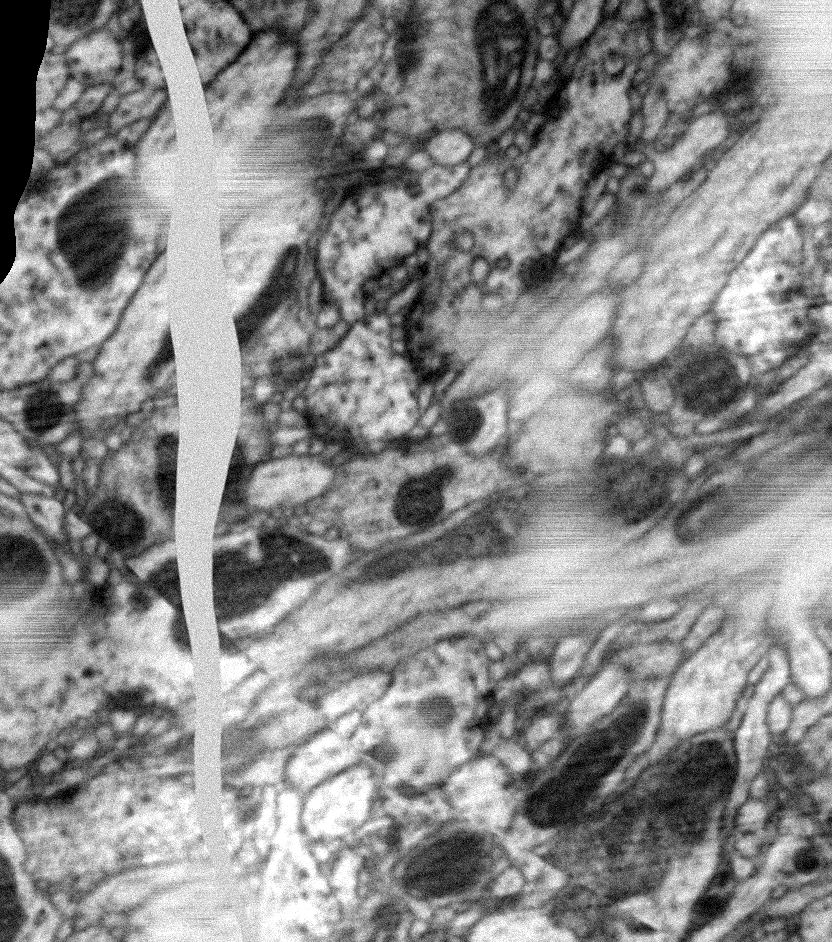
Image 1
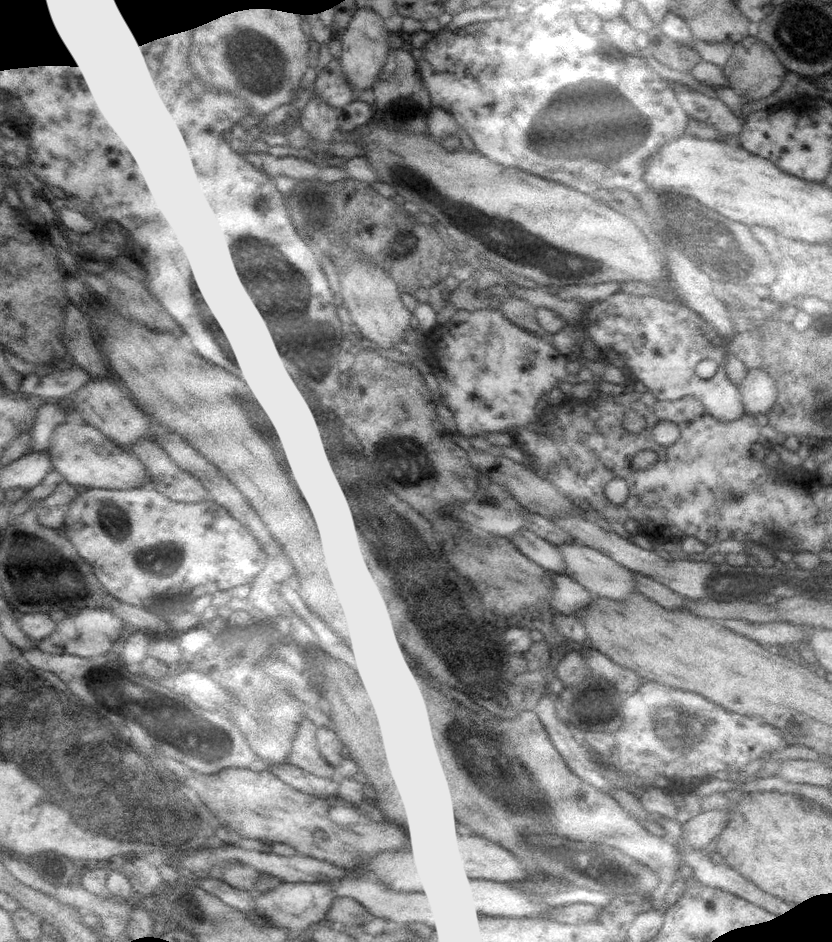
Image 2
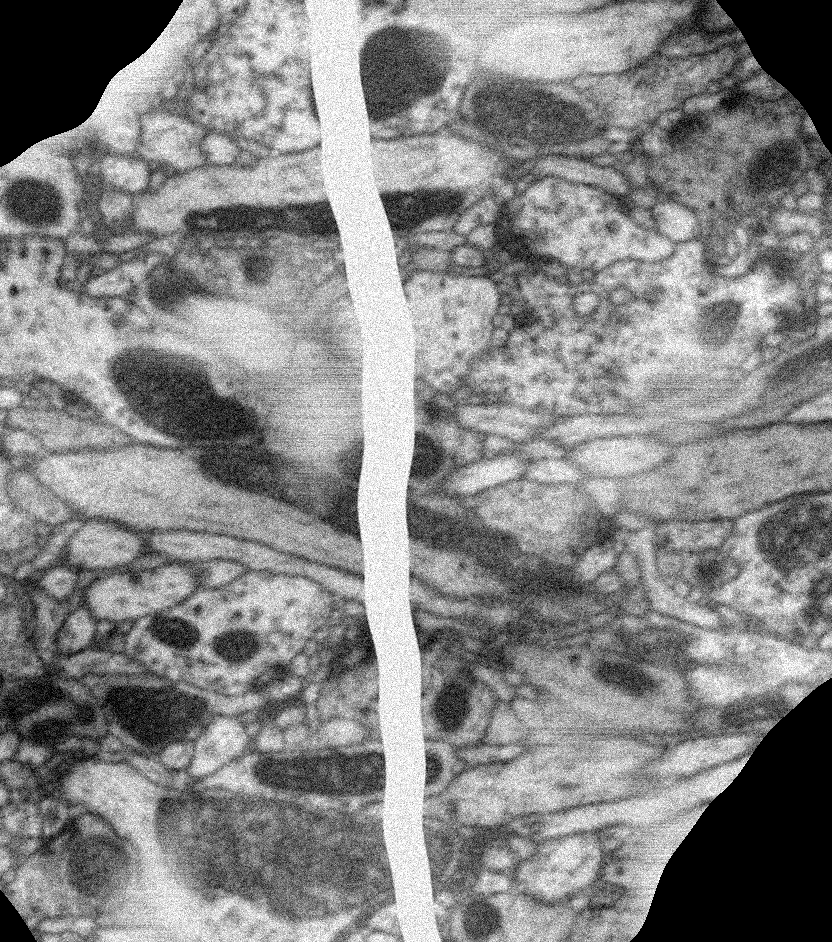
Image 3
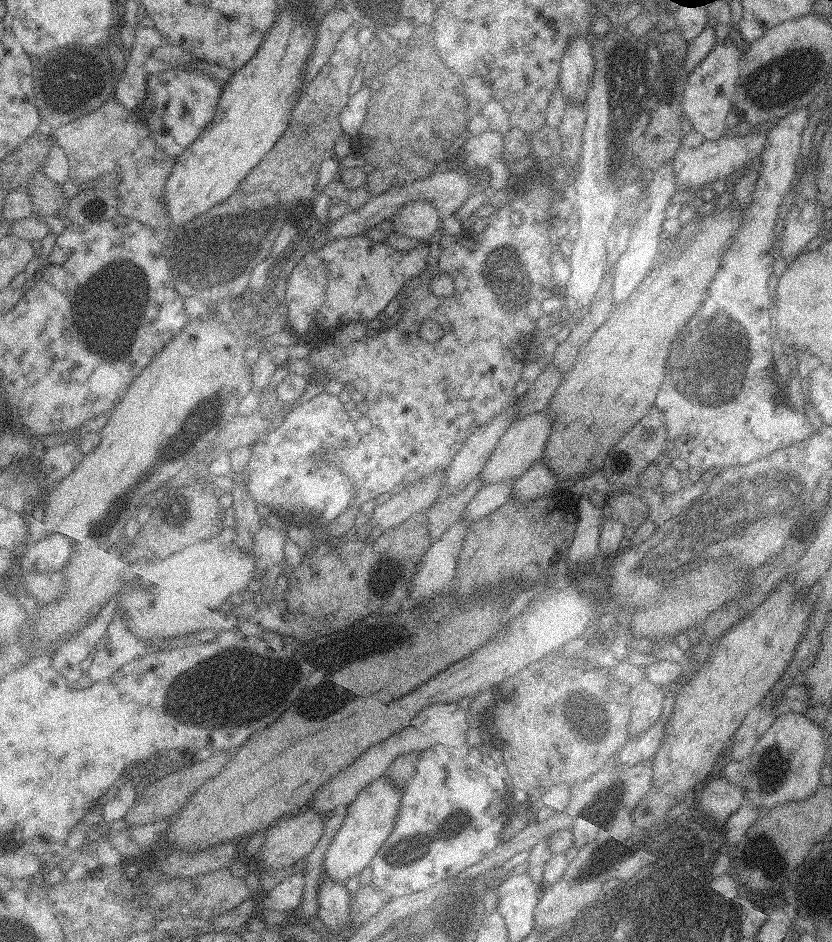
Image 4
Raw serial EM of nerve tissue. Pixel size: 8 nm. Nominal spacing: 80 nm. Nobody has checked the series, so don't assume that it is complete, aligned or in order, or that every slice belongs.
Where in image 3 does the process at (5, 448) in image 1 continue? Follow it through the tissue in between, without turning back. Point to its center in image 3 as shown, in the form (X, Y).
(116, 126)

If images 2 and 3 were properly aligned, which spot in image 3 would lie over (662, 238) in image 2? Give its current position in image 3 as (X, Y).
(508, 134)

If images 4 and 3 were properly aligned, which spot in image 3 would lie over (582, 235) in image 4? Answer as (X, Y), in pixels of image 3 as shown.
(798, 351)

